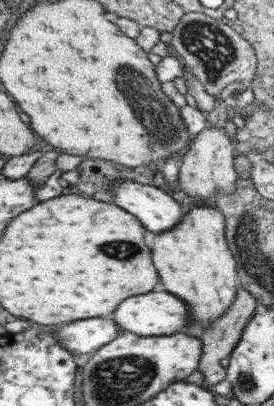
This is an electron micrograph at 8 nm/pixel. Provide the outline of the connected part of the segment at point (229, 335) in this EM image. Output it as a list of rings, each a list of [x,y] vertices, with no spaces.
[[[238,289],[236,299],[231,308],[228,308],[226,313],[216,323],[203,330],[203,334],[199,338],[200,342],[202,342],[201,354],[195,369],[202,374],[200,387],[208,388],[208,386],[214,386],[220,380],[225,379],[225,370],[220,366],[219,362],[234,349],[234,346],[240,340],[244,326],[251,320],[255,310],[256,300],[246,290]]]

